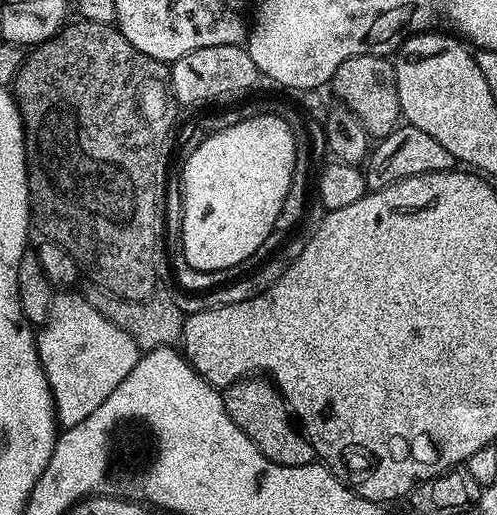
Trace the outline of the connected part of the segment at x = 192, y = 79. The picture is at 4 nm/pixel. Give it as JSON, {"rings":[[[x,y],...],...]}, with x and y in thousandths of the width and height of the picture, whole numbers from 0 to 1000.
{"rings":[[[427,87],[394,95],[362,117],[344,122],[342,165],[352,196],[386,206],[406,194],[423,194],[455,183],[479,183],[503,173],[523,155],[513,118],[489,87]]]}

